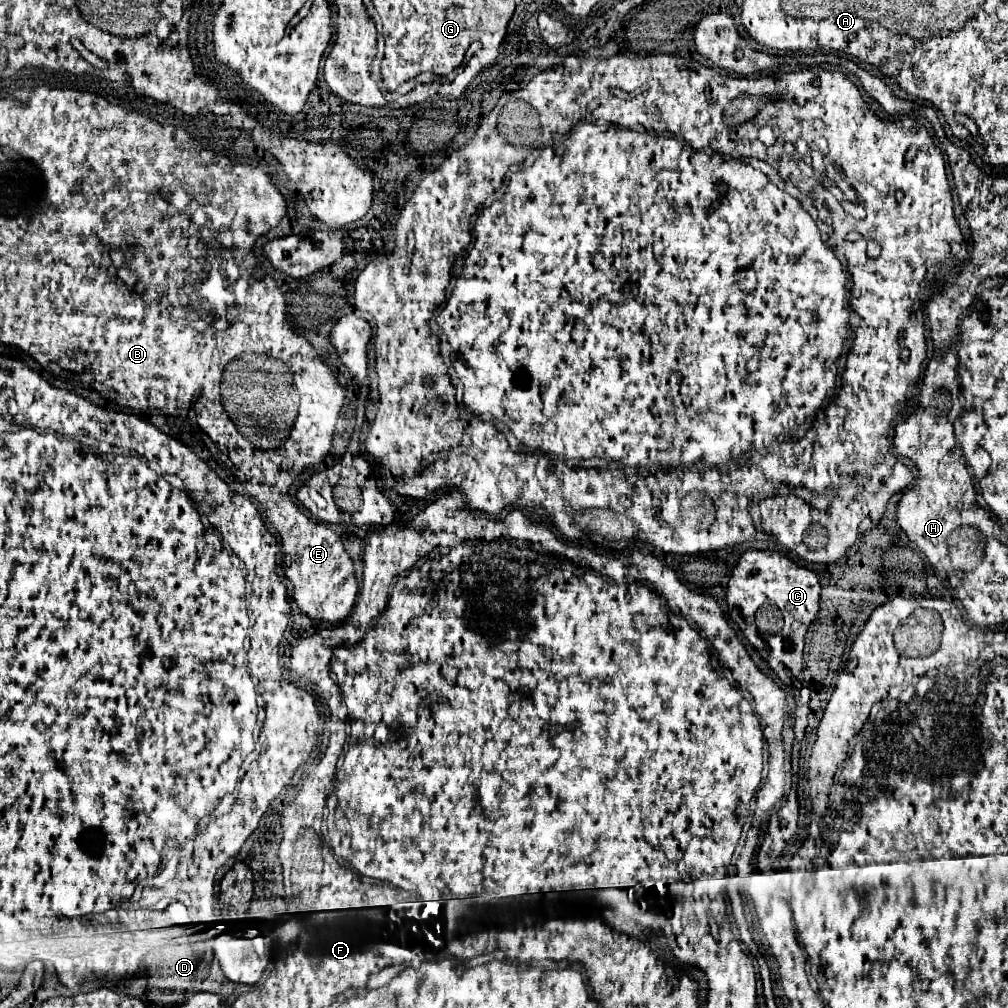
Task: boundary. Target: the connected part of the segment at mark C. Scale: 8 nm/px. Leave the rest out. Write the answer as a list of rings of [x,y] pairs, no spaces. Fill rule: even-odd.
[[[753,550],[753,552],[745,552],[741,556],[741,560],[737,562],[729,586],[727,586],[727,594],[743,594],[745,600],[749,600],[747,596],[759,598],[759,602],[751,602],[749,606],[739,606],[741,610],[741,618],[745,622],[739,622],[739,626],[743,624],[743,634],[749,640],[749,644],[759,652],[759,656],[769,664],[769,668],[773,672],[777,672],[777,678],[785,684],[785,686],[795,686],[795,684],[803,684],[805,682],[805,672],[803,672],[803,640],[807,634],[809,624],[813,622],[813,618],[819,612],[819,594],[821,594],[821,584],[815,572],[797,566],[795,562],[791,562],[789,558],[777,554],[777,552],[769,552],[769,550]],[[763,604],[773,604],[781,610],[783,618],[785,618],[785,626],[783,630],[773,636],[773,638],[765,638],[757,634],[757,628],[753,624],[753,616],[757,612],[759,606]]]

